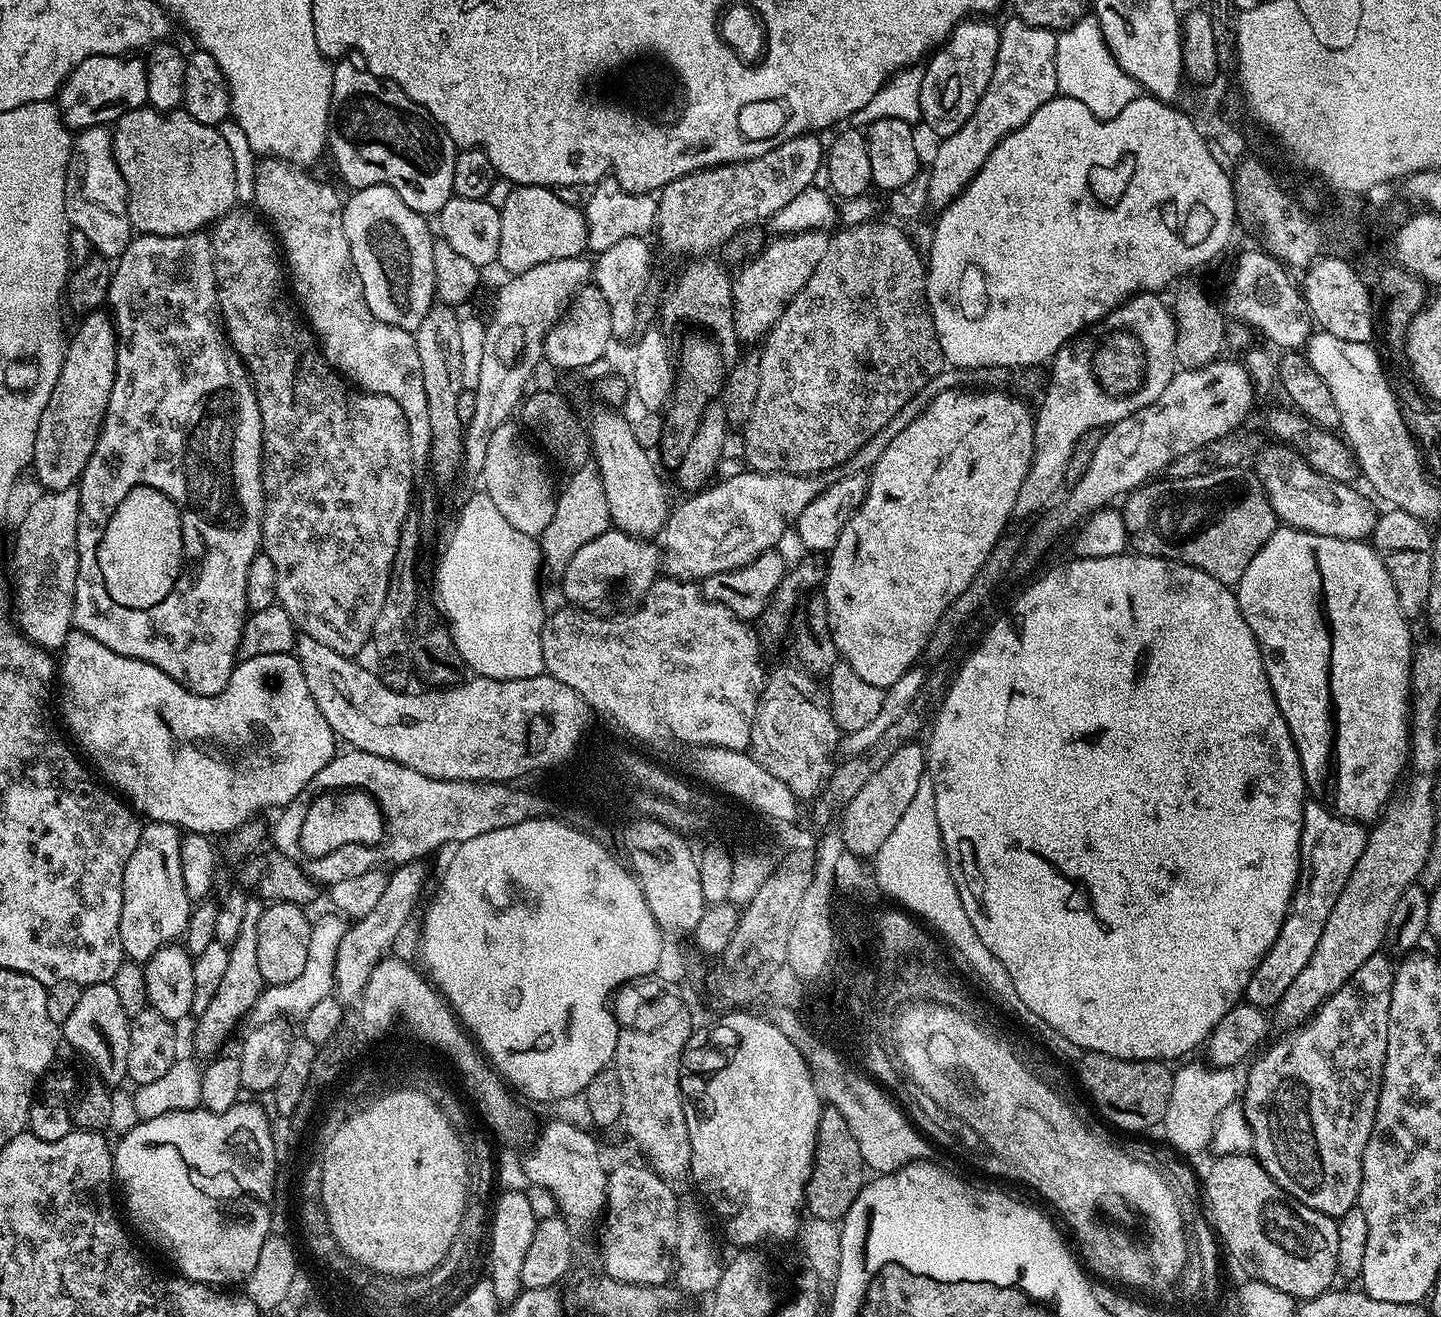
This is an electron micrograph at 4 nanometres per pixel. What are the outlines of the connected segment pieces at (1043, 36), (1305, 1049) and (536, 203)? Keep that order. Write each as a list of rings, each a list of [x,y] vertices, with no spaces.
[[[1010,18],[1005,24],[999,25],[1000,41],[998,42],[998,58],[994,62],[994,74],[990,78],[990,86],[986,86],[986,94],[978,102],[978,110],[970,114],[966,126],[954,134],[943,137],[932,156],[932,169],[926,172],[928,178],[928,202],[933,209],[943,210],[951,201],[960,197],[960,191],[976,177],[978,170],[990,158],[994,146],[1002,142],[1014,130],[1018,130],[1046,102],[1050,102],[1057,95],[1058,74],[1056,73],[1056,37],[1057,33],[1051,29],[1040,29],[1038,26],[1027,25],[1026,22]]]
[[[1377,954],[1366,958],[1358,970],[1340,987],[1333,996],[1321,1004],[1310,1019],[1304,1021],[1289,1034],[1285,1040],[1280,1040],[1252,1069],[1248,1072],[1248,1081],[1242,1084],[1242,1103],[1246,1122],[1252,1131],[1252,1152],[1260,1165],[1278,1182],[1283,1192],[1287,1192],[1293,1200],[1300,1204],[1310,1206],[1310,1210],[1318,1210],[1322,1214],[1333,1218],[1339,1218],[1349,1212],[1351,1208],[1357,1207],[1360,1199],[1360,1183],[1362,1182],[1362,1154],[1366,1150],[1366,1142],[1372,1133],[1374,1118],[1378,1110],[1378,1094],[1380,1083],[1384,1073],[1386,1062],[1386,1030],[1390,1022],[1390,994],[1392,993],[1392,974],[1394,971],[1393,961],[1388,961],[1384,954]]]
[[[521,184],[511,189],[513,192],[505,198],[504,204],[499,205],[500,221],[502,222],[502,238],[498,238],[498,254],[496,255],[499,267],[505,268],[505,273],[515,274],[517,272],[525,272],[530,270],[530,266],[542,266],[542,262],[554,262],[562,258],[574,258],[581,255],[588,247],[588,239],[586,238],[586,222],[584,221],[583,211],[577,205],[570,202],[564,202],[558,196],[555,190],[543,184]]]

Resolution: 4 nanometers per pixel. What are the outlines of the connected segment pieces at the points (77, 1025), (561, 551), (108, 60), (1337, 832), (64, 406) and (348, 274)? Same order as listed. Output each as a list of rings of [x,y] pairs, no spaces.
[[[111,982],[90,984],[81,992],[84,993],[77,998],[76,1005],[69,1010],[64,1024],[62,1020],[63,1039],[96,1067],[95,1075],[106,1085],[123,1085],[128,1080],[126,1053],[130,1051],[130,1030],[128,1029],[130,1018],[126,1010],[122,1010],[118,993],[114,991]]]
[[[595,463],[584,464],[569,476],[572,477],[562,484],[556,497],[554,518],[550,518],[546,530],[538,537],[543,567],[555,574],[563,573],[570,558],[574,558],[586,542],[594,542],[594,538],[609,531],[612,522],[610,506],[606,506],[606,490],[602,490],[602,478]]]
[[[136,54],[91,56],[64,79],[58,93],[58,107],[64,123],[72,130],[111,125],[122,114],[148,104],[146,94],[147,63]]]
[[[1319,802],[1305,803],[1300,835],[1300,877],[1296,879],[1288,917],[1282,922],[1282,930],[1278,930],[1278,938],[1274,938],[1274,946],[1270,946],[1254,974],[1250,974],[1250,982],[1246,982],[1243,999],[1247,1003],[1255,1008],[1275,1009],[1290,982],[1294,982],[1306,962],[1310,962],[1314,946],[1318,946],[1318,938],[1322,938],[1326,918],[1330,918],[1330,910],[1334,910],[1334,902],[1338,902],[1346,878],[1350,878],[1354,866],[1358,866],[1367,841],[1368,832],[1363,823],[1335,816]]]
[[[107,311],[87,313],[80,329],[71,333],[66,344],[62,370],[58,382],[54,382],[54,394],[42,410],[42,422],[38,422],[38,434],[34,438],[34,454],[31,467],[36,468],[36,480],[44,492],[57,492],[73,487],[90,462],[102,422],[106,418],[106,406],[110,402],[110,390],[114,388],[116,365],[116,326]]]
[[[276,156],[261,159],[254,178],[255,211],[274,229],[290,273],[291,291],[325,360],[357,389],[394,398],[402,406],[410,434],[413,469],[427,469],[432,454],[429,407],[413,333],[374,318],[370,306],[366,306],[362,278],[358,278],[350,258],[350,242],[346,242],[342,196],[308,172],[311,171]]]

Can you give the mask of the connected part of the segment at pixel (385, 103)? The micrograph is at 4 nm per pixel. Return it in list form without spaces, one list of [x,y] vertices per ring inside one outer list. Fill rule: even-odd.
[[[348,58],[341,59],[333,67],[327,151],[330,154],[332,152],[336,168],[340,171],[341,178],[349,184],[349,189],[385,184],[395,190],[398,198],[402,198],[402,202],[406,202],[410,210],[425,218],[435,217],[454,195],[452,187],[458,145],[437,120],[421,104],[414,102],[414,98],[406,95],[393,80],[384,80],[381,76],[360,68],[355,68]]]

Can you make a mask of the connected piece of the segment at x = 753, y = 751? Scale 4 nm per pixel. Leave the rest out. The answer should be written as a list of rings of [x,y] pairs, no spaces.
[[[795,662],[780,664],[773,672],[771,669],[767,673],[764,689],[758,698],[758,706],[752,719],[750,754],[767,772],[774,774],[774,778],[786,782],[797,801],[811,801],[821,791],[826,780],[824,767],[828,764],[828,743],[832,739],[835,741],[837,736],[838,726],[828,706],[828,693],[825,685],[817,677]]]

